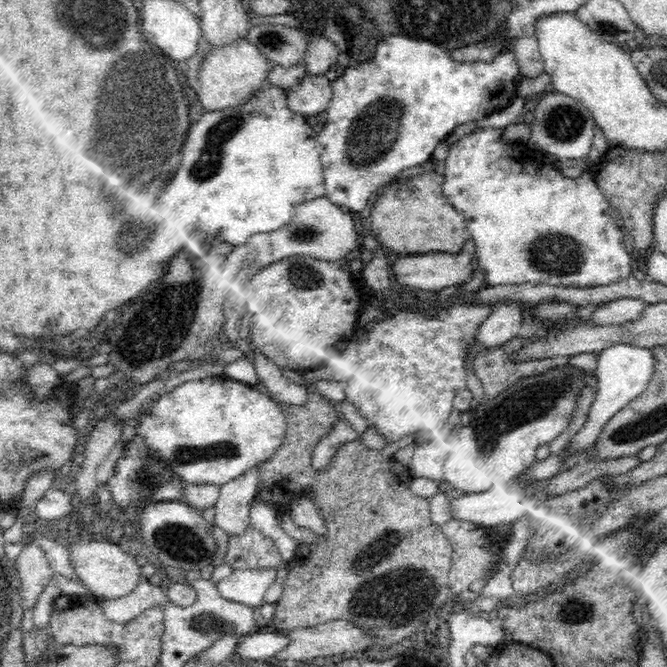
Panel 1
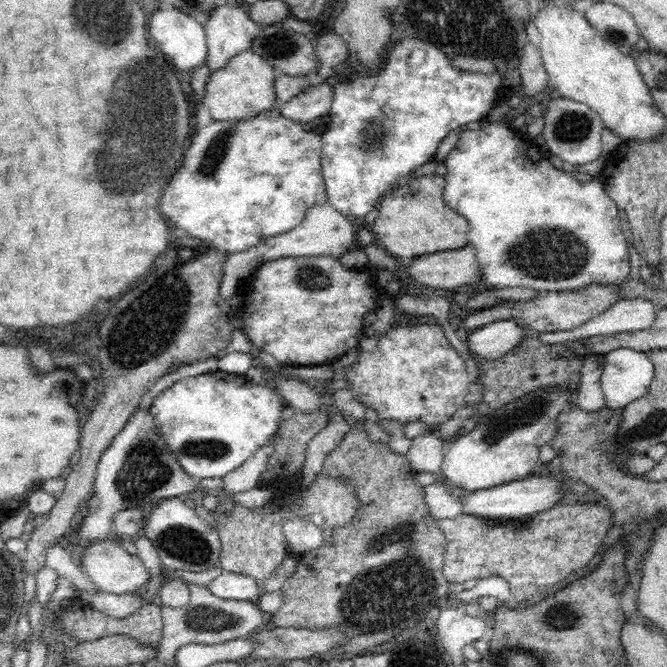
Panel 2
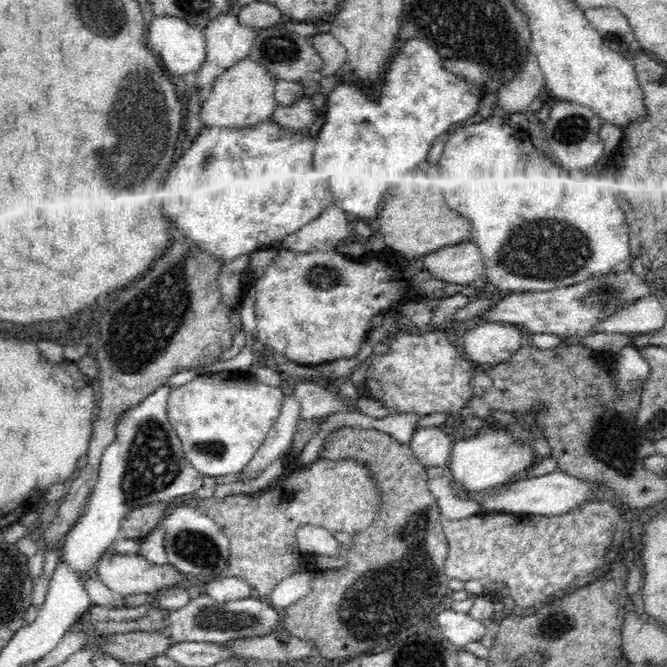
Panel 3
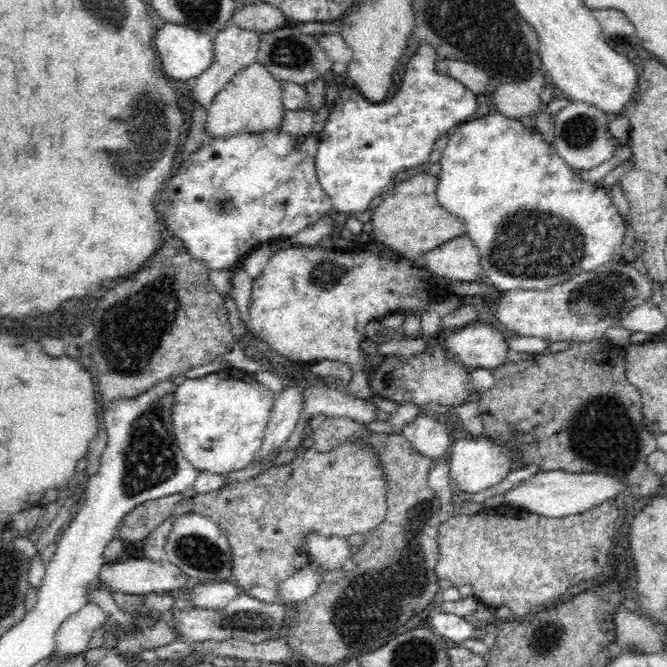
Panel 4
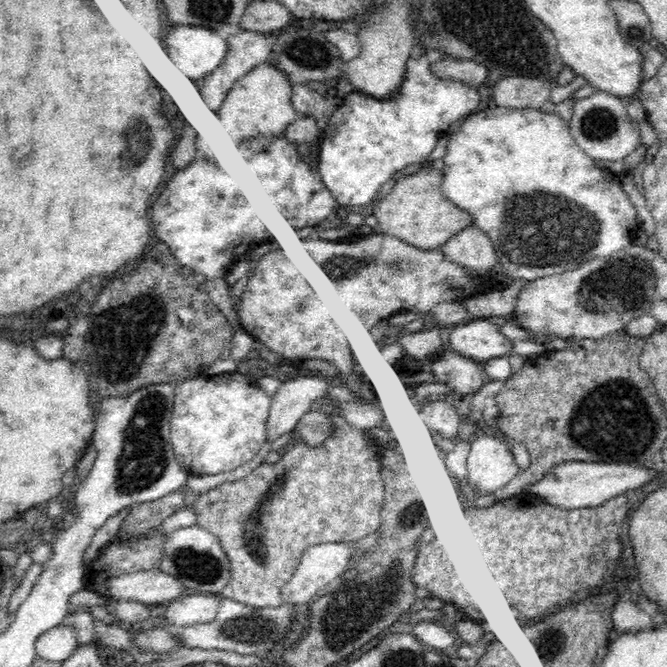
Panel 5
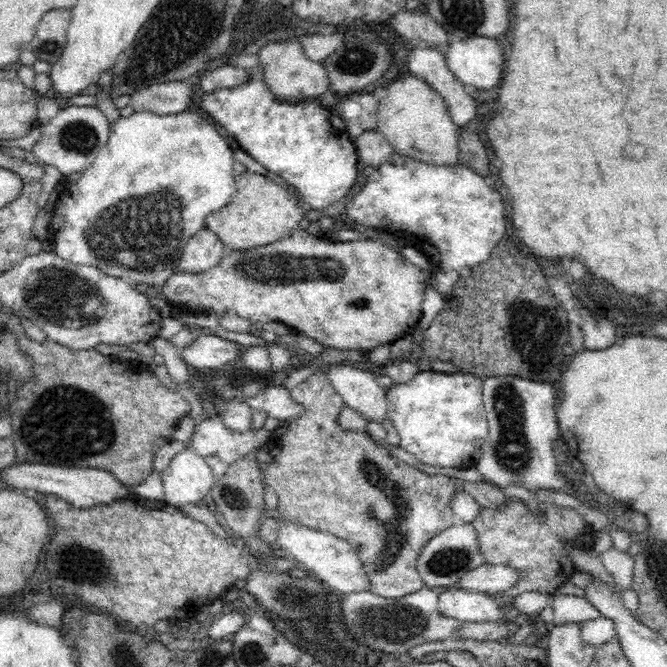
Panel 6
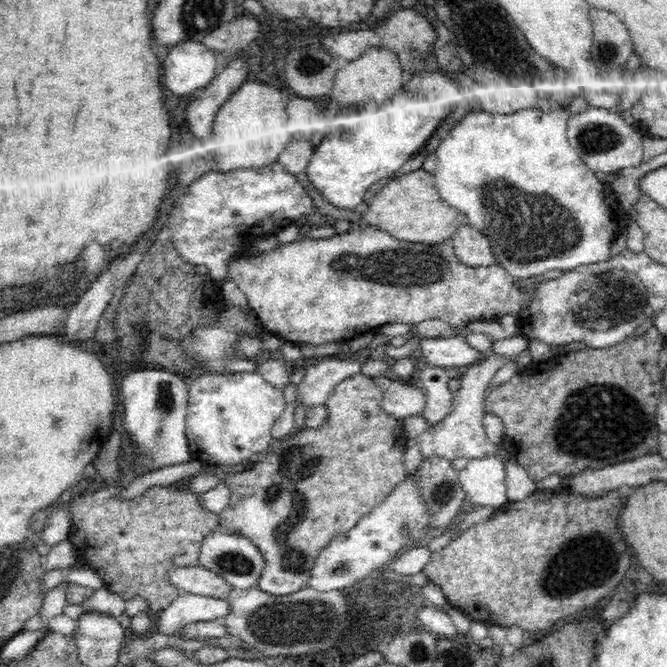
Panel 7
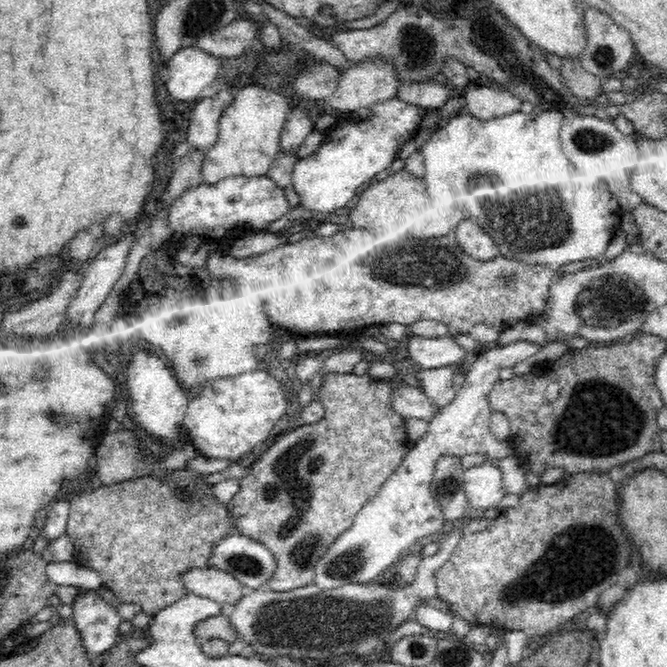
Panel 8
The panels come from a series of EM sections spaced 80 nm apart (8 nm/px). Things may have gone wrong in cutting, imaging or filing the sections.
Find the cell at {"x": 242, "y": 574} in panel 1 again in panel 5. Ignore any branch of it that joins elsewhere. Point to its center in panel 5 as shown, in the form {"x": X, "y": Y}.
{"x": 194, "y": 608}

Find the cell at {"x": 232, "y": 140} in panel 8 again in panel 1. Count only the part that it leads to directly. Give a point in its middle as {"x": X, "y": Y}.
{"x": 231, "y": 75}

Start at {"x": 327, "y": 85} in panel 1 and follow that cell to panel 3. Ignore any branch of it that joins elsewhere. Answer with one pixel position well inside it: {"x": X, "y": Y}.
{"x": 298, "y": 117}

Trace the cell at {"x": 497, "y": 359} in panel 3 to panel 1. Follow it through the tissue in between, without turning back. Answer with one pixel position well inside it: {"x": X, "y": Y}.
{"x": 505, "y": 324}

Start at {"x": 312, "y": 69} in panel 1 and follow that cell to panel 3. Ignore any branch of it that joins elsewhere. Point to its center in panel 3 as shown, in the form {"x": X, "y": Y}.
{"x": 334, "y": 53}

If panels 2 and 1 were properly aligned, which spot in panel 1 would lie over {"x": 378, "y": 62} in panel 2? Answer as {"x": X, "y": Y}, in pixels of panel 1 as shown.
{"x": 374, "y": 58}

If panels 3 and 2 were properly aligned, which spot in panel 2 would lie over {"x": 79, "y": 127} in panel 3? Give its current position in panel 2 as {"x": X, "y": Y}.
{"x": 83, "y": 127}

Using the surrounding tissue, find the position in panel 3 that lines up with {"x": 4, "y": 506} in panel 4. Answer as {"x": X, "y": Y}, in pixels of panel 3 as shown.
{"x": 8, "y": 506}

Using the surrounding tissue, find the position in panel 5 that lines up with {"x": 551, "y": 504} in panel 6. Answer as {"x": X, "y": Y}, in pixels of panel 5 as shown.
{"x": 101, "y": 513}

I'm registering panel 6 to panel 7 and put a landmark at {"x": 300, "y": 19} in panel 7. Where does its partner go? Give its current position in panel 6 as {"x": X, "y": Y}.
{"x": 361, "y": 18}

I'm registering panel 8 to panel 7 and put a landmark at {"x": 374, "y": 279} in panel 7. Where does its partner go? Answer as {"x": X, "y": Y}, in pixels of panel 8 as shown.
{"x": 374, "y": 278}

